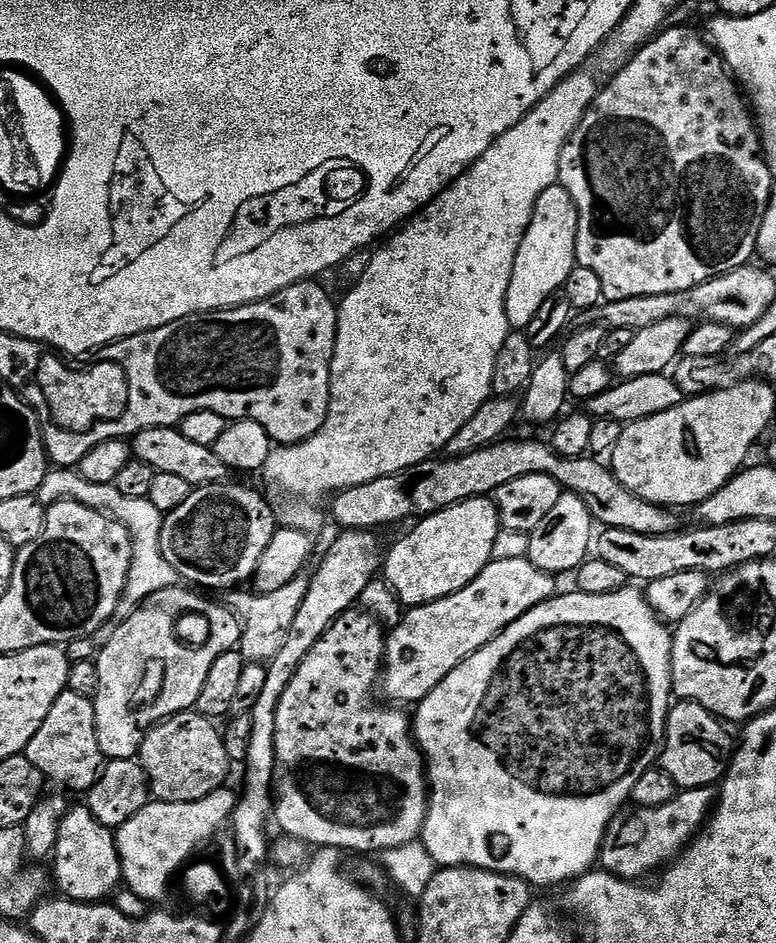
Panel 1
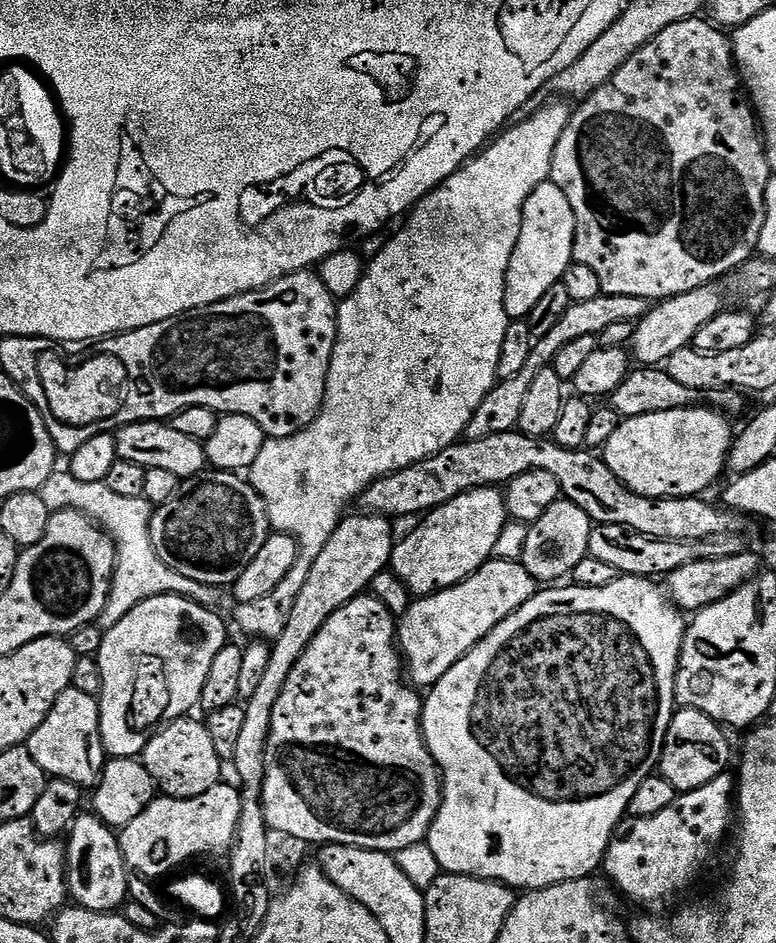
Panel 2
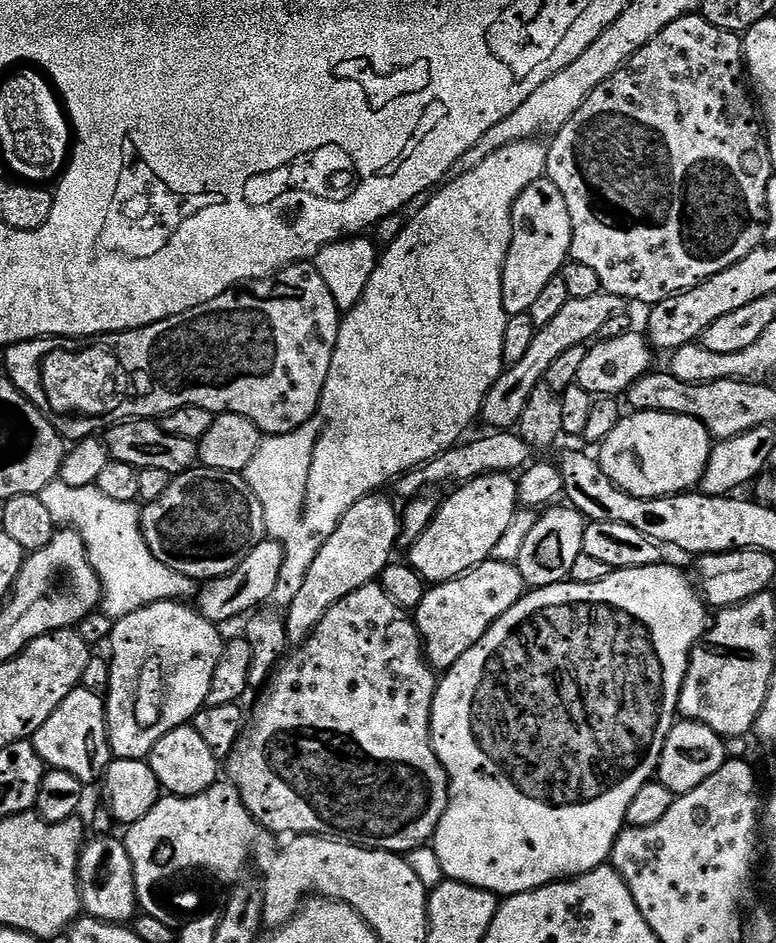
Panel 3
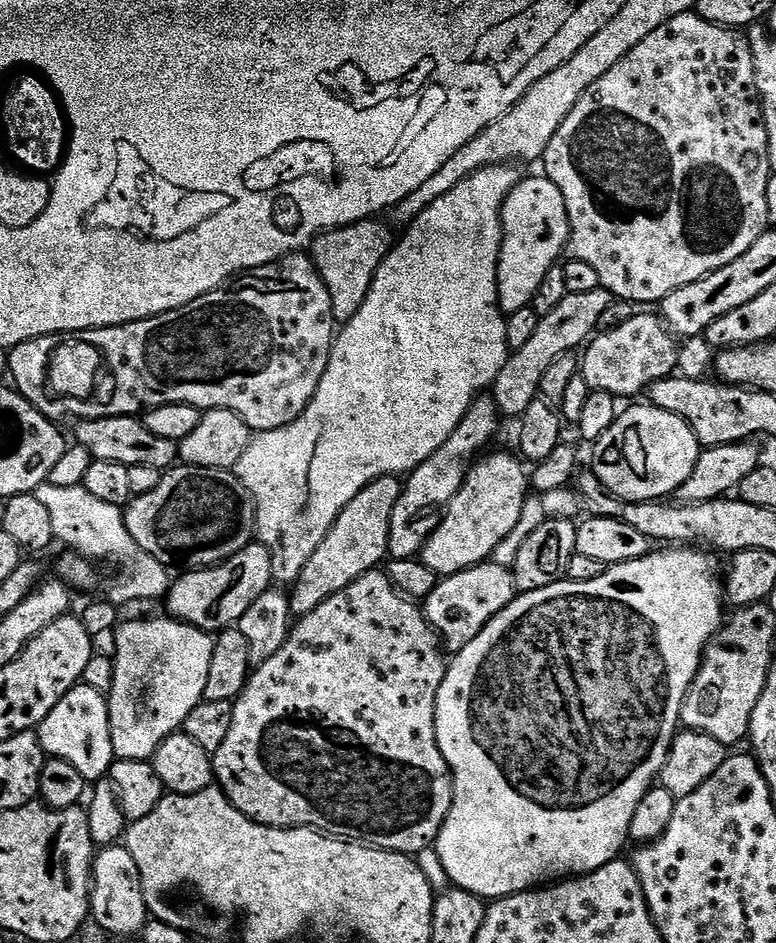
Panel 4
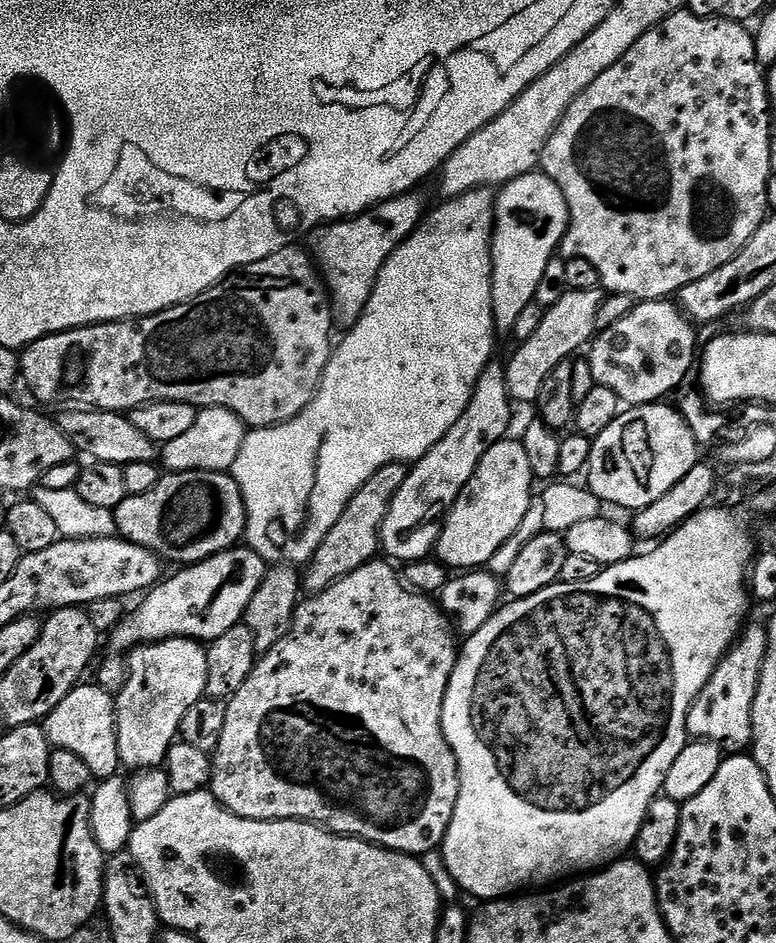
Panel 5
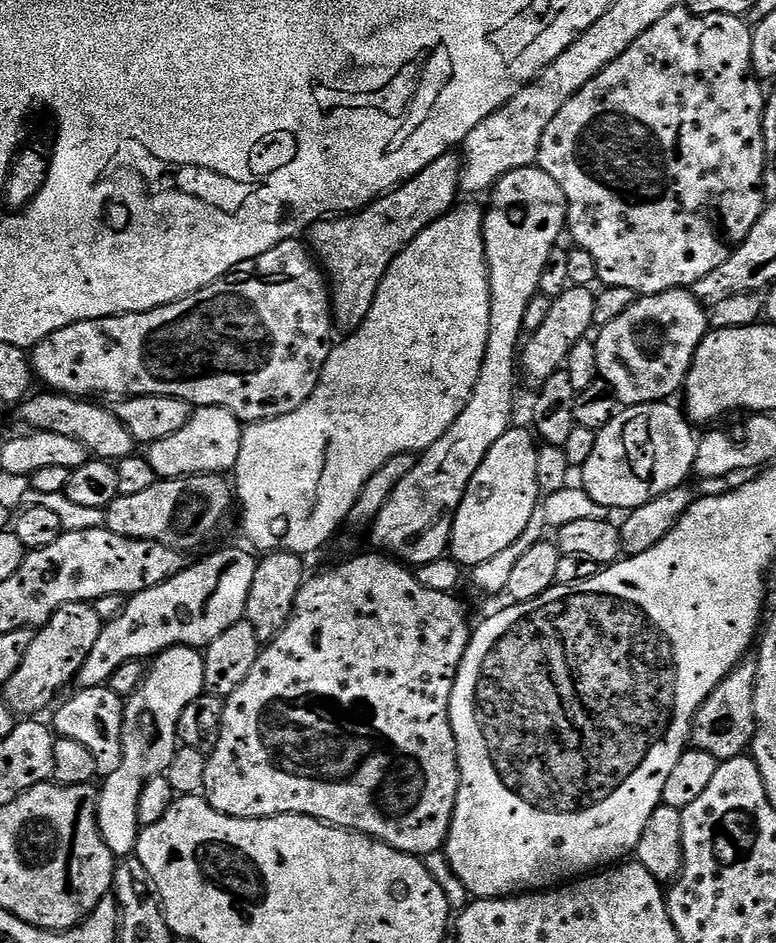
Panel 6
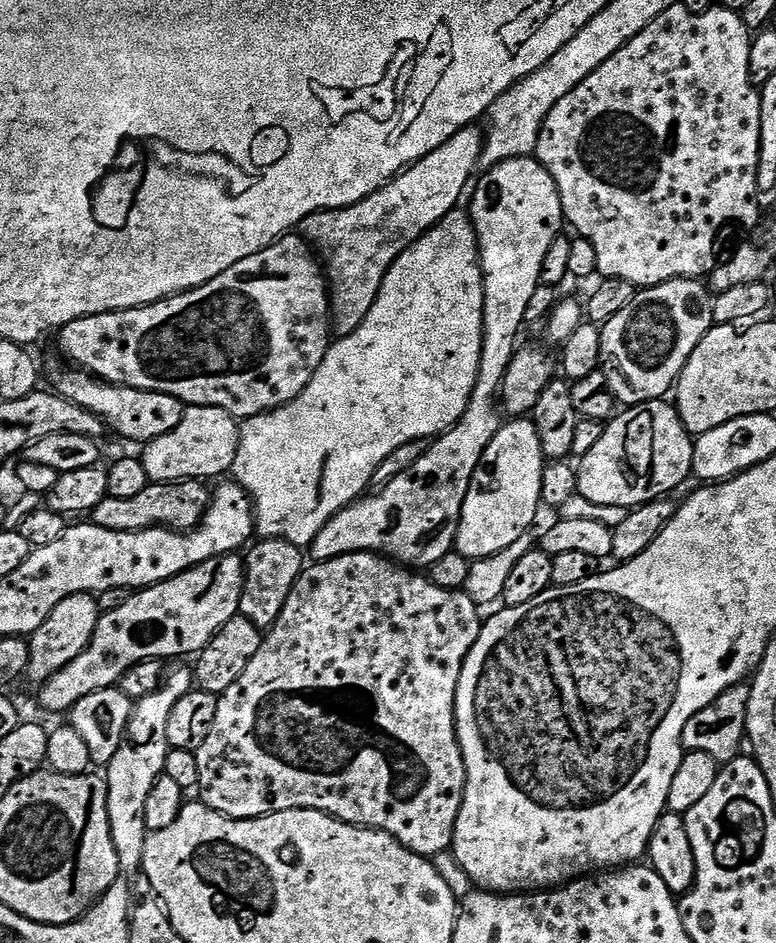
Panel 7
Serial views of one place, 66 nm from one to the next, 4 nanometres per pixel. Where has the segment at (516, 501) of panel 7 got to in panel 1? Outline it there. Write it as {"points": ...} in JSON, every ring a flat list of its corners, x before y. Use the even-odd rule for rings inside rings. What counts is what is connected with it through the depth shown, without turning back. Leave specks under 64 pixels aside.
{"points":[[486,496,458,502,412,526,389,552,387,549,382,560,383,579,408,608,441,600,470,586,484,567,492,563,494,542,501,532,500,515,495,503]]}

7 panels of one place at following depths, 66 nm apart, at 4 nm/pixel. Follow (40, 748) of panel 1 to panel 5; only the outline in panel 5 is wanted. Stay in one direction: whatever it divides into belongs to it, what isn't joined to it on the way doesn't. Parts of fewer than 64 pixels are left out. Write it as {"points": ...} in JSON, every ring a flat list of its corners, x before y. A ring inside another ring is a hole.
{"points":[[81,682,54,706,54,710,43,720,42,727,49,745,53,749,70,750,70,754,78,754,86,766,90,766,90,774,97,781,109,780,121,771,122,765,118,754,118,738,116,737,116,701,106,690,102,690,94,682]]}

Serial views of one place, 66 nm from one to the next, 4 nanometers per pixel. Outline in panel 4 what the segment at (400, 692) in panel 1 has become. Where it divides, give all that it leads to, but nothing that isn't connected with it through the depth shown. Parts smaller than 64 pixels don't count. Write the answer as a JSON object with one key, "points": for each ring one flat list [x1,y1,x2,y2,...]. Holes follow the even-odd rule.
{"points":[[485,562,467,568,453,576,443,577,436,588,423,601,424,617,442,637,442,644,449,653,463,650,472,639,483,630,518,595,516,579,507,567]]}

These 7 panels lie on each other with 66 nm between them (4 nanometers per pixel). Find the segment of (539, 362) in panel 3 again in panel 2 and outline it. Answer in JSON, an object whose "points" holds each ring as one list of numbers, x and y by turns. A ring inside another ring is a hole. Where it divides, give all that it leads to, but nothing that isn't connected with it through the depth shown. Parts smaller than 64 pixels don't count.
{"points":[[601,294,598,298,593,298,591,302,571,304,566,310,566,314,562,314,562,318,558,318,557,325,550,329,549,334,535,339,530,357,525,366,522,366,521,373,516,374,514,378,500,380,490,390,490,394,486,394,482,406,478,406,478,410,474,410,474,418,470,418,466,433,467,439,490,438,490,434,506,434,513,431,522,418,522,405,526,403,526,391,530,390,535,375,551,365,558,350,564,349,569,342,574,342,578,338,599,337,600,332,614,323,638,322,647,315,649,309,649,301,642,298,630,298,622,294,614,294,613,296]]}

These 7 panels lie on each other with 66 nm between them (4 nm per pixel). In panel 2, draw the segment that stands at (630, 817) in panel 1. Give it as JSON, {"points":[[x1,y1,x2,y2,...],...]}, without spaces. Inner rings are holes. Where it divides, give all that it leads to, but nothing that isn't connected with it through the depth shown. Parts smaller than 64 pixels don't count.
{"points":[[725,774,719,776,718,778,714,778,714,782,706,782,706,786,698,786,698,790,694,790,693,792,686,792,680,795,677,795,676,801,670,806,666,806,666,810,662,810,658,814,654,814,653,816,647,816,646,818,625,818,620,821,620,824,614,830,614,834,610,838,610,846,606,850,606,854,604,855,604,862,602,865,602,872,605,877,615,887,618,889,620,887,619,895,621,897,629,896,630,899,633,900,636,904,641,904,641,909,644,910,656,910,652,908,660,908,664,904,664,896,680,896,684,891,687,890,688,887,691,886,692,880,696,880,700,875,704,872,704,867,707,866,708,863,712,860,712,855,715,854,716,851,720,848,720,843,724,840,724,835,728,832,728,827,733,827,734,824,734,797,736,794,736,789,738,787,737,781,735,779,731,780,731,775]]}

